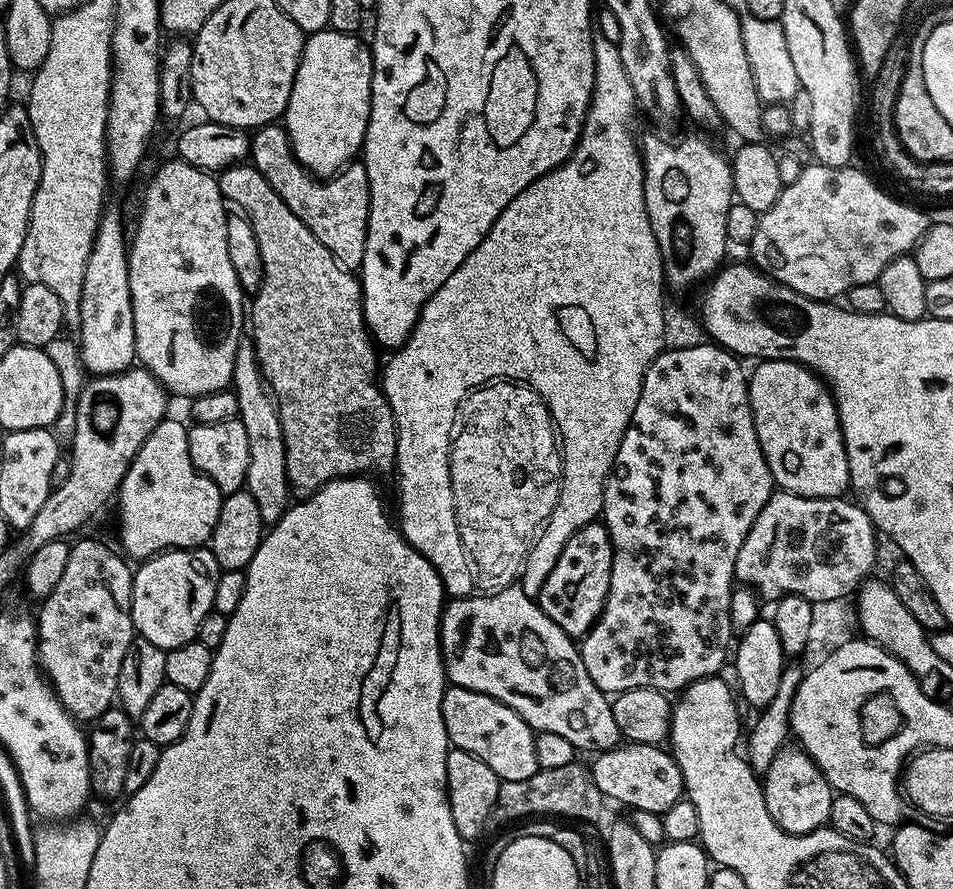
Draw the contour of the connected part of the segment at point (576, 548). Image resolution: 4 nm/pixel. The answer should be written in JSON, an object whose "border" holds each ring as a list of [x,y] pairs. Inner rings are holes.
{"border":[[[593,522],[582,526],[566,542],[562,554],[554,562],[554,570],[546,574],[542,590],[538,597],[541,610],[566,633],[573,638],[583,638],[596,625],[596,619],[602,614],[606,594],[610,590],[612,573],[612,543],[607,526],[603,522]]]}

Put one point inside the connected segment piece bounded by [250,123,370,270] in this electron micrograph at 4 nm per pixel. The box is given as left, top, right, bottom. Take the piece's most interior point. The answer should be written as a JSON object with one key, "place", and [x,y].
{"place":[335,209]}

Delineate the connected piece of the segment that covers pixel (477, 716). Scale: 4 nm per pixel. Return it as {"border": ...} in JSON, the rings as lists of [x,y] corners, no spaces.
{"border":[[[455,686],[445,687],[442,722],[446,726],[449,745],[466,750],[466,754],[474,754],[474,758],[482,758],[501,782],[522,782],[522,778],[530,778],[541,769],[534,754],[536,738],[533,728],[518,713],[510,710],[510,706],[486,694]]]}

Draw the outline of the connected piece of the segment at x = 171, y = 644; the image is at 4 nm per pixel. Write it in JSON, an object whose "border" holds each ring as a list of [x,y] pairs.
{"border":[[[211,547],[173,548],[171,552],[158,552],[148,557],[132,574],[132,626],[146,642],[154,642],[154,646],[171,650],[189,644],[196,639],[202,626],[202,618],[213,611],[216,577],[221,566],[214,558]]]}

